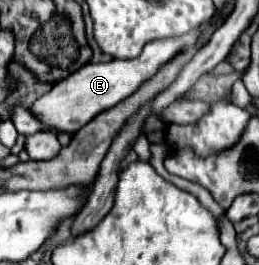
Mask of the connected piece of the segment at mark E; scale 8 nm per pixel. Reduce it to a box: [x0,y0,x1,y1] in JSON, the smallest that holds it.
[30,26,206,132]

